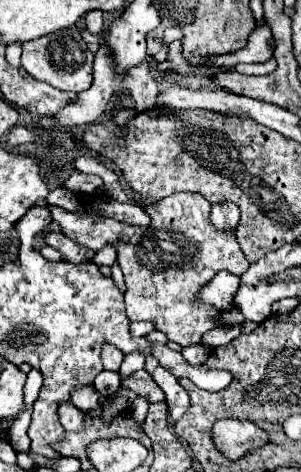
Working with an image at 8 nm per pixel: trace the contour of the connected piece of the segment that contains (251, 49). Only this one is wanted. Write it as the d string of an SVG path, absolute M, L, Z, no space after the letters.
M267 23L257 25L251 35L249 35L249 43L237 51L235 55L225 55L223 59L211 59L211 65L235 65L235 63L265 63L273 57L275 51L275 41L271 35L271 29Z

